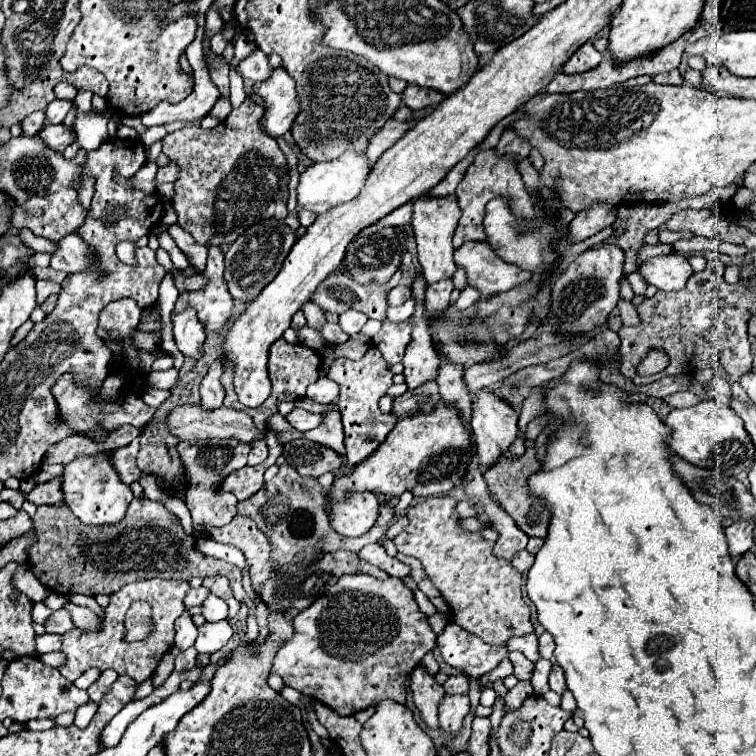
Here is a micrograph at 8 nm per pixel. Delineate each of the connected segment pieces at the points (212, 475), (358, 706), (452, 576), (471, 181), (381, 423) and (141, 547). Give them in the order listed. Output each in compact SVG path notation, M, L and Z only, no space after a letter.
M182 441L178 445L180 457L184 461L186 477L188 477L188 491L186 491L186 505L190 509L192 526L195 532L205 534L206 526L224 526L237 515L236 497L232 493L216 493L216 483L228 475L228 471L236 471L246 465L246 455L250 445L246 443L188 443Z
M364 573L342 575L326 595L296 615L292 625L294 635L276 651L270 671L278 673L288 687L318 699L334 713L344 717L384 699L404 703L406 681L412 667L416 667L416 663L420 663L422 657L436 645L436 633L432 631L426 615L418 609L414 593L404 585L402 579L396 577L380 581Z
M446 495L446 497L430 497L424 499L422 503L412 505L406 513L410 519L408 527L394 539L396 549L404 555L412 555L422 561L426 575L430 577L434 587L442 593L446 603L452 607L456 623L466 631L478 635L482 641L490 645L504 645L506 639L510 637L532 633L534 627L530 623L530 609L524 603L520 591L520 581L522 581L520 573L510 565L510 561L494 555L492 551L494 543L486 541L480 533L470 533L460 527L462 517L456 513L456 503L458 503L456 497Z
M488 149L488 151L480 151L474 159L474 163L468 167L464 179L460 181L458 189L456 189L456 197L460 201L460 209L462 209L462 217L460 217L460 223L458 223L458 229L456 229L456 235L454 235L454 249L460 249L464 245L464 241L488 241L486 233L484 233L484 225L482 225L482 219L484 219L484 209L486 209L486 203L490 199L496 199L496 197L504 197L508 201L508 207L512 211L512 215L518 219L518 221L530 221L536 211L534 211L534 203L530 201L530 195L528 191L524 189L524 183L520 179L520 173L516 171L516 163L510 159L510 157L496 157L496 151L494 149Z
M370 347L360 361L350 361L344 357L336 359L328 371L328 379L340 385L338 409L342 413L342 423L346 431L346 457L348 457L348 465L356 467L380 447L380 443L398 423L398 417L394 413L384 415L378 409L378 399L392 385L392 373L388 371L388 365L384 363L384 357L380 355L380 351L376 347Z
M134 499L128 505L128 515L124 521L116 525L84 525L80 519L68 511L64 505L42 505L38 507L36 515L32 517L32 531L36 533L36 543L28 547L28 567L36 575L36 579L48 587L54 593L62 595L88 595L96 597L100 593L104 595L114 595L120 587L142 581L142 579L154 579L154 577L164 577L164 579L190 579L190 577L208 577L210 569L216 569L218 575L224 575L230 579L230 587L234 591L234 597L242 603L246 603L250 609L254 607L254 601L246 595L242 587L242 573L236 565L230 565L226 561L206 557L194 549L192 537L188 537L180 525L180 521L158 501L150 499Z

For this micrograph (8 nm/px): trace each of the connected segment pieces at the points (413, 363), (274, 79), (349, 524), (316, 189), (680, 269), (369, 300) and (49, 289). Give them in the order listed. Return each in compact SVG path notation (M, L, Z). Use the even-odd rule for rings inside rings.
M416 277L412 283L412 293L416 299L416 311L412 319L416 319L416 331L412 331L412 343L408 345L408 351L402 359L408 391L418 389L428 381L436 381L440 367L440 359L432 347L432 341L428 339L428 331L424 331L424 323L420 323L420 303L424 303L424 287L424 279Z
M284 67L274 69L272 77L264 83L256 83L254 91L266 101L264 125L270 135L284 135L290 131L298 111L298 95L294 89L294 79L286 73Z
M352 491L346 499L336 501L336 503L332 503L332 501L326 503L326 499L324 499L324 509L326 509L326 515L330 519L330 527L336 533L340 533L344 537L360 537L360 535L364 535L376 523L376 517L378 517L378 499L370 491L364 491L364 493Z
M346 151L338 159L332 159L326 163L314 163L300 175L298 205L302 205L308 211L314 211L316 215L330 211L332 207L354 199L360 193L360 189L364 187L364 181L368 175L370 175L370 161L368 161L366 153Z
M660 255L640 265L640 275L660 291L680 291L692 277L692 267L684 255Z
M334 271L330 273L312 293L312 301L330 313L344 313L348 309L356 309L368 319L384 319L386 315L386 299L384 295L396 287L400 281L400 271L388 281L378 284L371 282L366 285L356 283L348 273Z
M36 281L37 304L40 305L43 303L51 294L59 294L61 290L61 285L56 284L52 281Z

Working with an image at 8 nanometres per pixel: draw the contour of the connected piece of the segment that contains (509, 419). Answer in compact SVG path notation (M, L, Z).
M482 391L472 407L472 431L478 447L478 467L490 469L500 461L500 455L510 449L518 437L518 413L494 399L490 391Z

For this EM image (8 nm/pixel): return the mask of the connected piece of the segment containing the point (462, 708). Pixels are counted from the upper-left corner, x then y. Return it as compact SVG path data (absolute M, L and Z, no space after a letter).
M444 695L440 699L440 707L438 707L438 721L440 727L450 733L456 735L462 727L464 717L470 711L470 703L466 695Z

